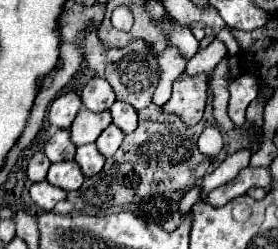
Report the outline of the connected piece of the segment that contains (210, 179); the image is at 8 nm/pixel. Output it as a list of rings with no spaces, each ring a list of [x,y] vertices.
[[[240,149],[240,151],[236,151],[234,155],[230,155],[214,173],[208,173],[208,175],[202,179],[200,199],[204,199],[204,195],[210,193],[210,189],[218,189],[220,185],[232,181],[242,169],[248,167],[248,161],[250,161],[250,151],[246,151],[246,149]]]

